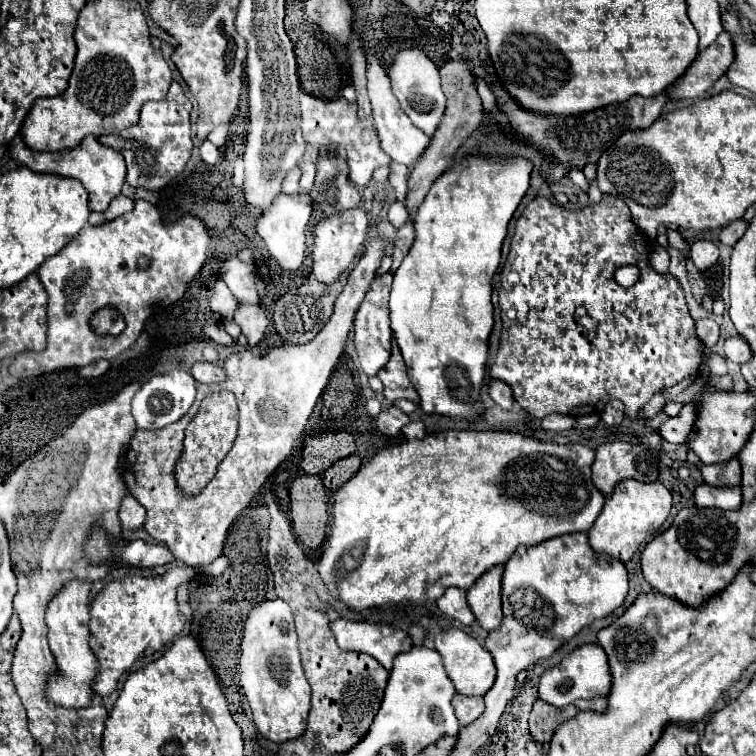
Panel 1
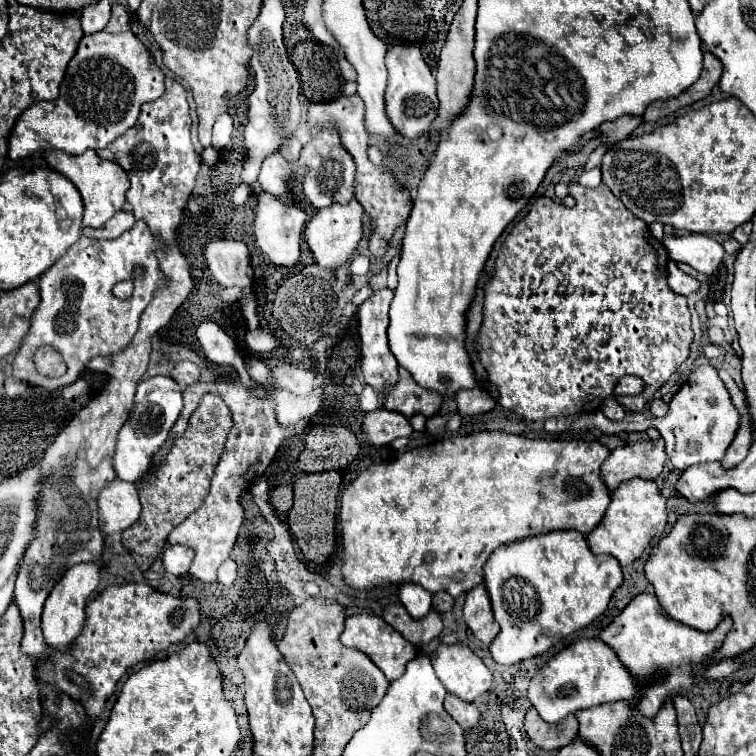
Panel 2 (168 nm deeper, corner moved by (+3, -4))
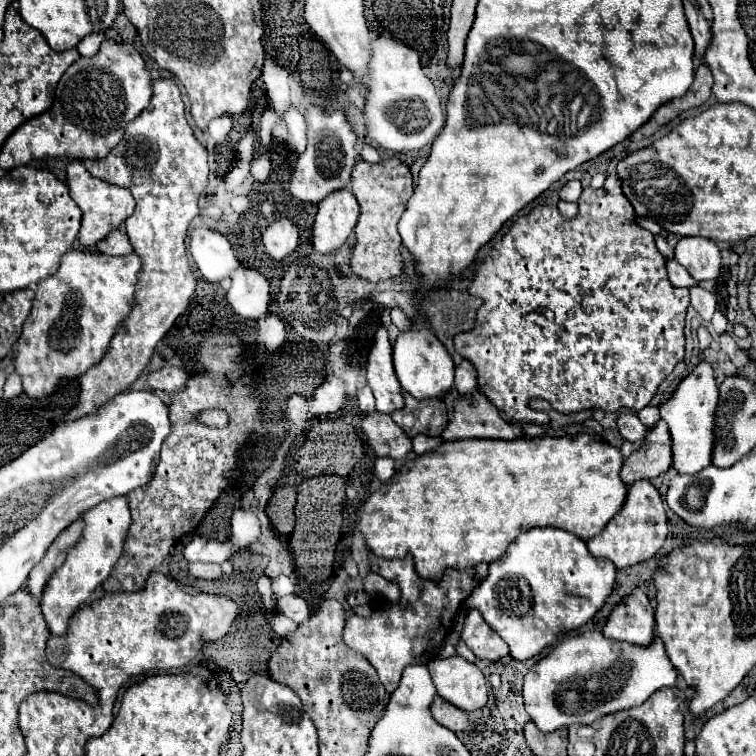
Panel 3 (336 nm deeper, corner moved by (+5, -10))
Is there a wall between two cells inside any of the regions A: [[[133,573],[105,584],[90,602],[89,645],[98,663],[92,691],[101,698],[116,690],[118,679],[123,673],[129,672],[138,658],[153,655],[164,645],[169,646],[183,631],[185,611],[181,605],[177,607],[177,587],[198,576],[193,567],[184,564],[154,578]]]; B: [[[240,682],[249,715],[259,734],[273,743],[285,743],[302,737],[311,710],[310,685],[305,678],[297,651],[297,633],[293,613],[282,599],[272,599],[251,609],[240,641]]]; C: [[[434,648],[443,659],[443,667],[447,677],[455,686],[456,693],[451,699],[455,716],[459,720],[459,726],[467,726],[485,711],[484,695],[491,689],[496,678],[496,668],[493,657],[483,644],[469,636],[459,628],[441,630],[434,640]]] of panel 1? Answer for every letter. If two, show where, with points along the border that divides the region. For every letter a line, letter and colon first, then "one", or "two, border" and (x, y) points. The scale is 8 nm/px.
A: one
B: one
C: two, border (456, 693), (470, 695), (483, 696)

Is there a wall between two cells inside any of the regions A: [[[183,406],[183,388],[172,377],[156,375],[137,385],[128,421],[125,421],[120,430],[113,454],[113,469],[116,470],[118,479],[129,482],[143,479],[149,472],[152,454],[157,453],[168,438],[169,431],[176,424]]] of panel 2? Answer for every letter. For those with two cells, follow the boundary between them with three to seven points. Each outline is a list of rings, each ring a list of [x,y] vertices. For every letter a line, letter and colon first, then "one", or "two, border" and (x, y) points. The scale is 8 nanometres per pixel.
A: one

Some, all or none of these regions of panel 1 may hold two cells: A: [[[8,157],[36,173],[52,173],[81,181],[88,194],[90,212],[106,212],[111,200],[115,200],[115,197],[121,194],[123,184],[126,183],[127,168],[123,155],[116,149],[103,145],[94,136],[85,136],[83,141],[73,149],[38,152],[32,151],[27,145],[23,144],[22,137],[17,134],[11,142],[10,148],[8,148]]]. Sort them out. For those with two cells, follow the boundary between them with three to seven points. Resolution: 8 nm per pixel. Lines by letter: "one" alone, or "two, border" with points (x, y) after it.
A: one

